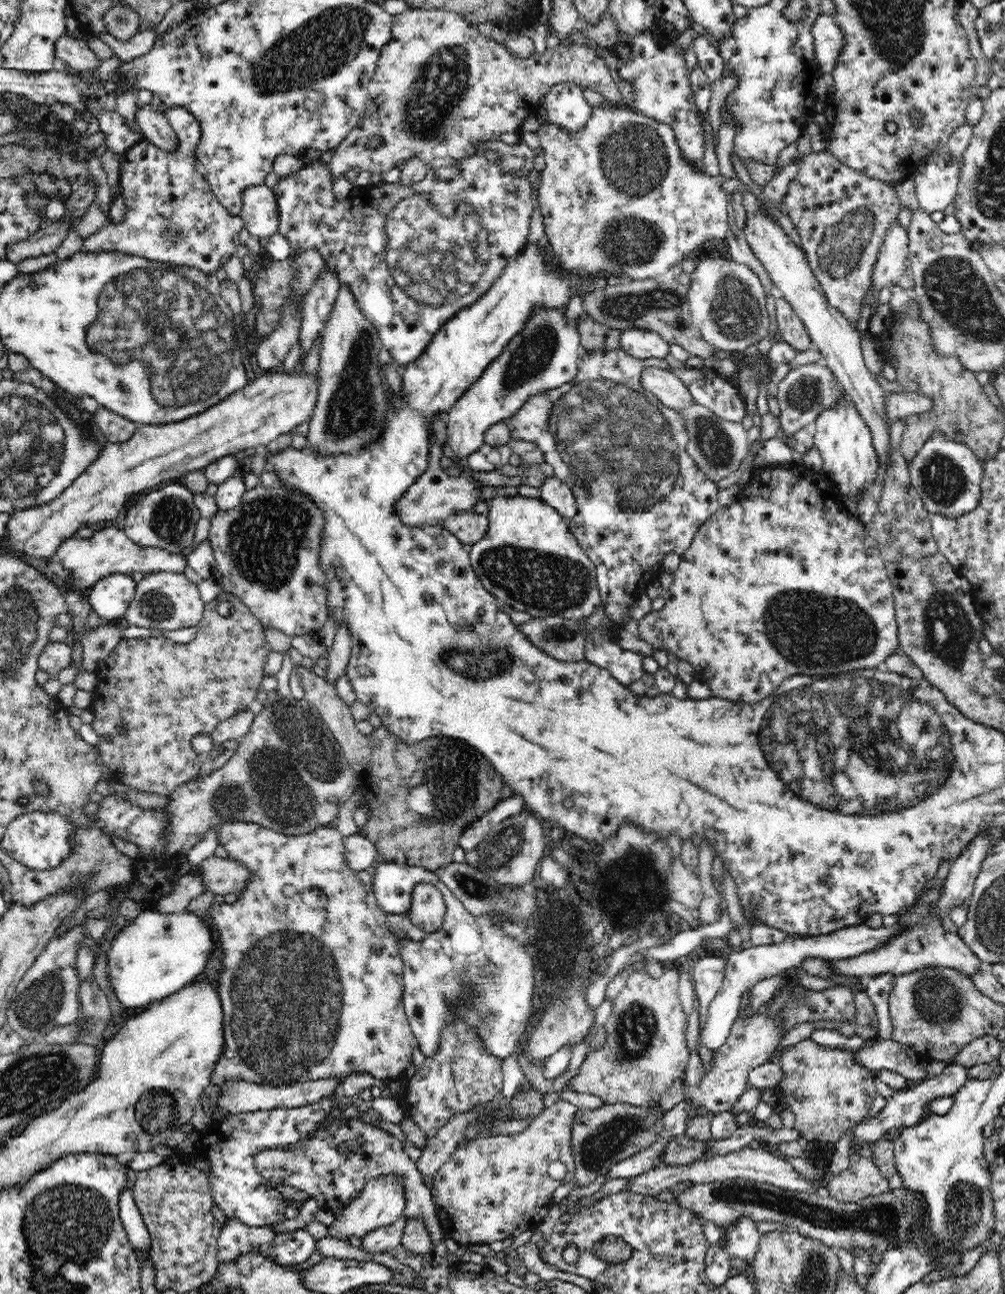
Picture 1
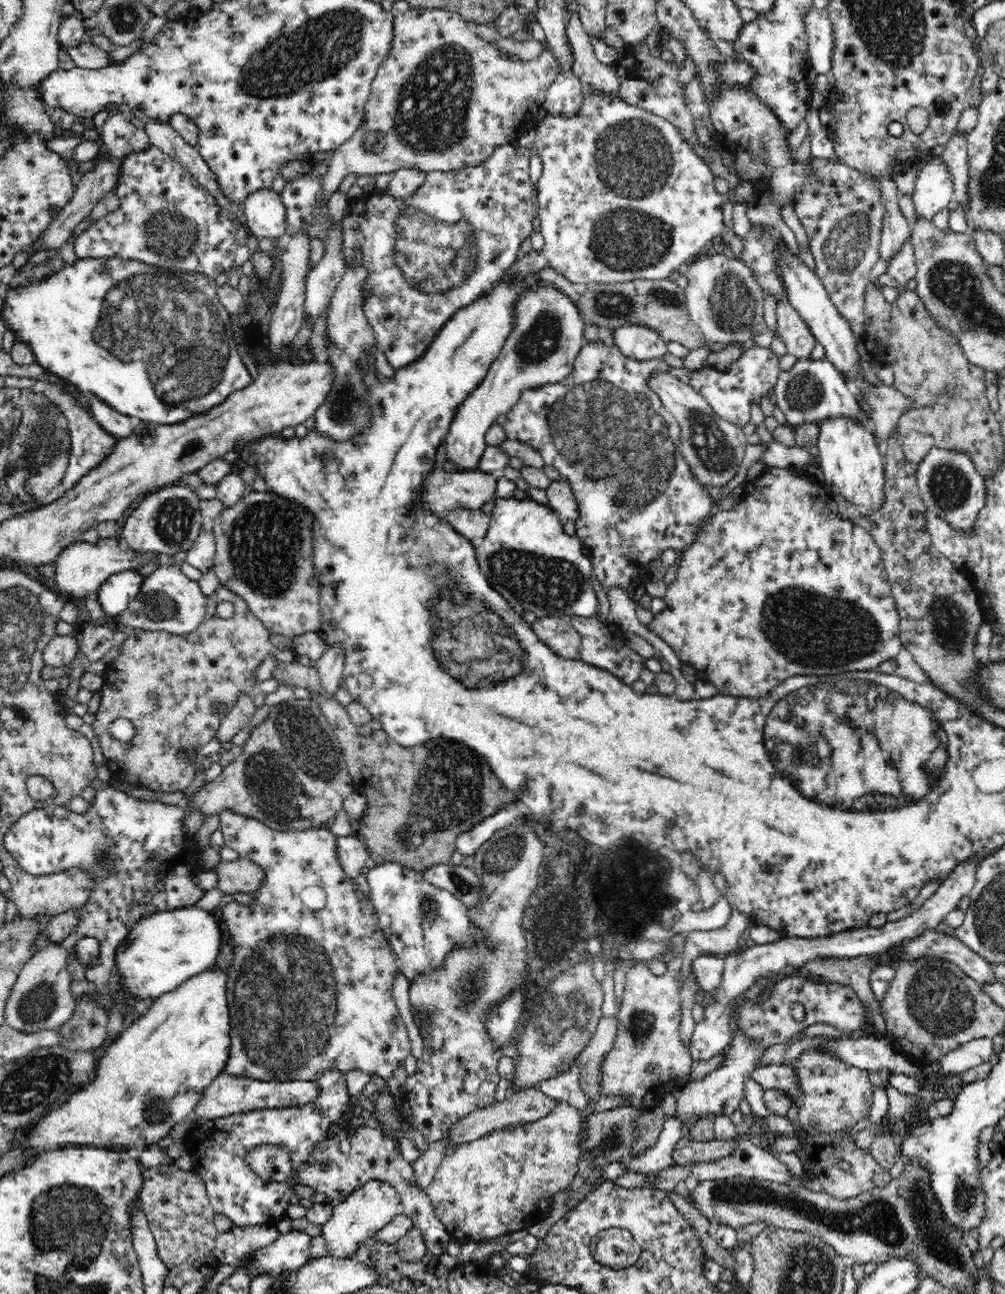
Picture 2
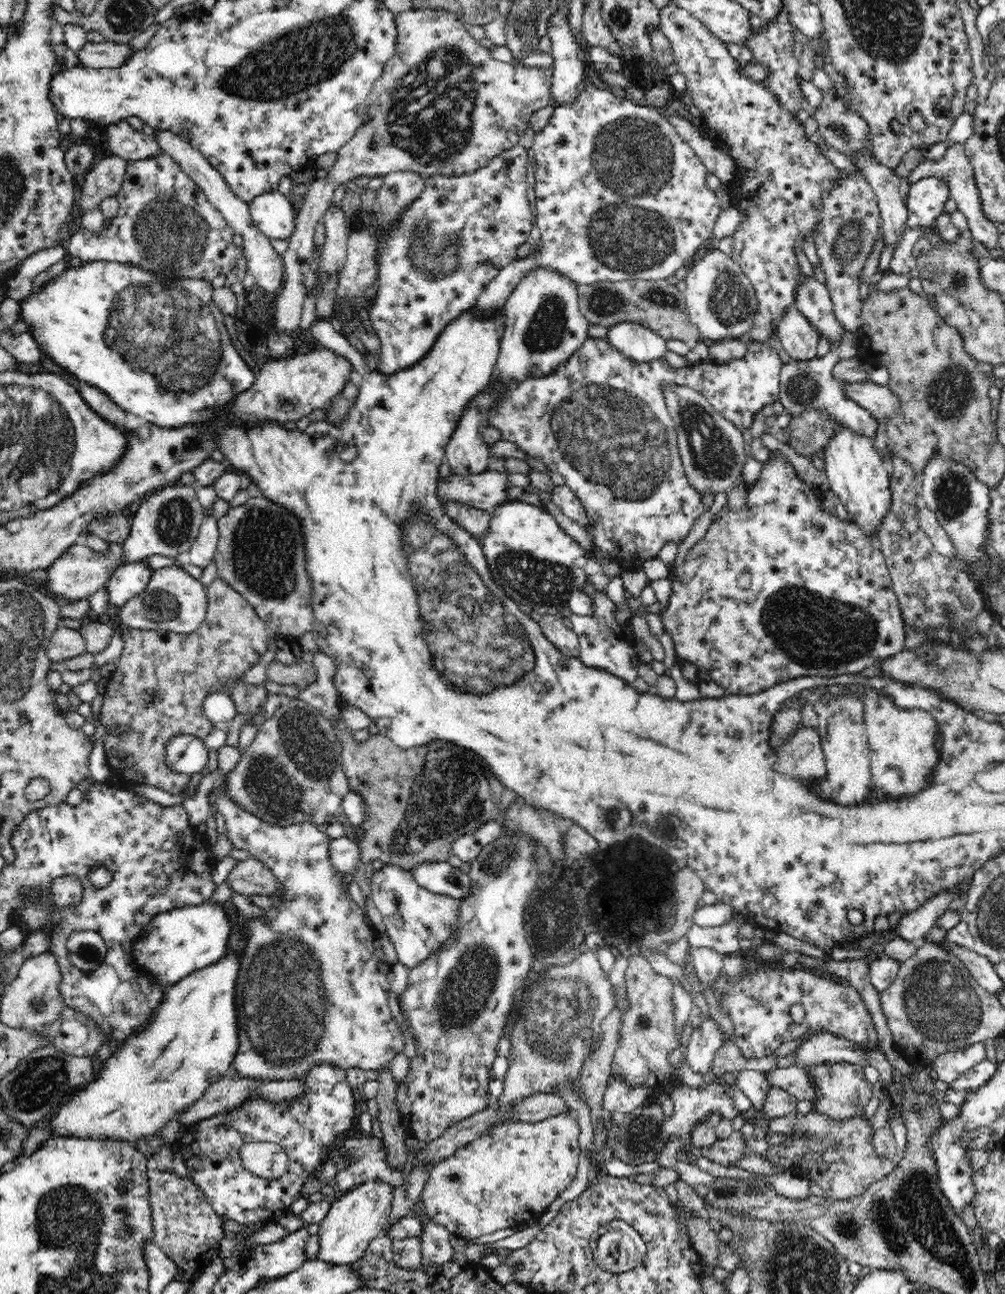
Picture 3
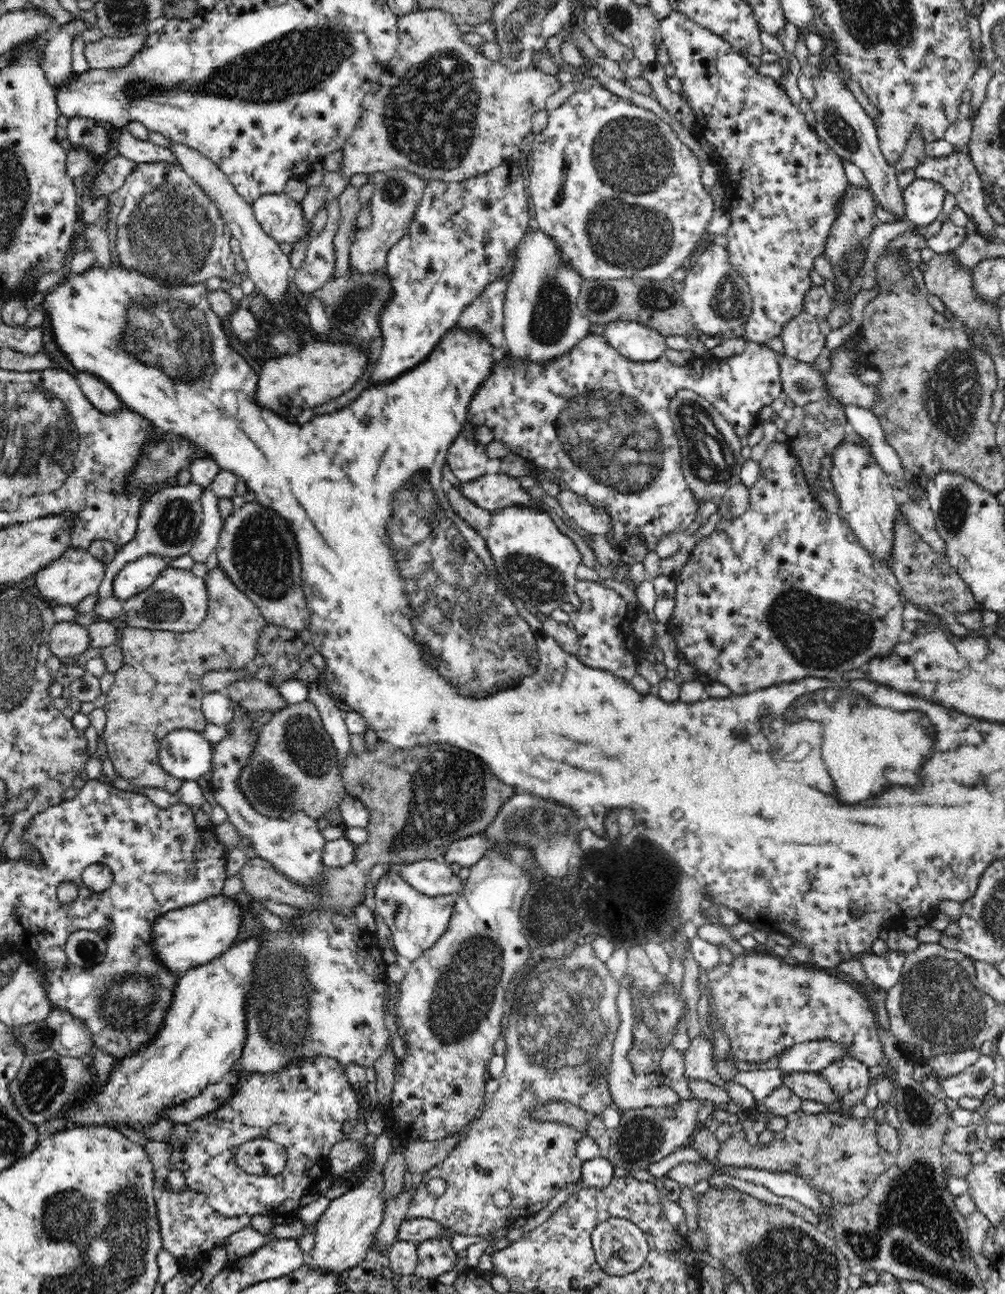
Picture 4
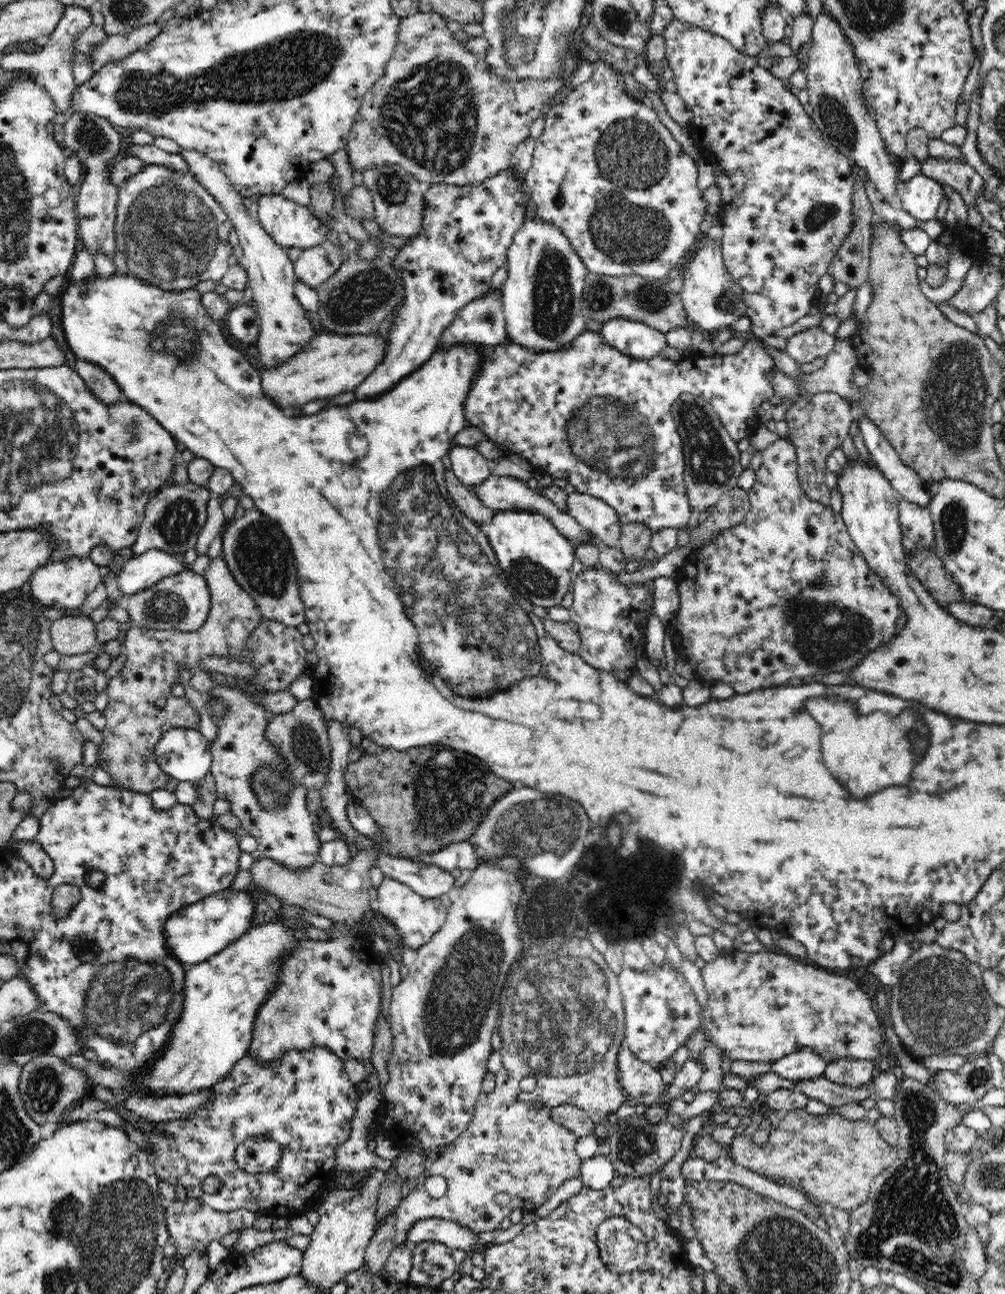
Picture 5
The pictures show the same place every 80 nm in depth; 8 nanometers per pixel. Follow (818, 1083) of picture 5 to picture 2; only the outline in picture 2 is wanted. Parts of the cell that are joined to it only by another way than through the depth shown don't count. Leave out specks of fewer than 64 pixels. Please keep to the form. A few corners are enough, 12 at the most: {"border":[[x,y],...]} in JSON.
{"border":[[768,1064],[751,1074],[764,1089],[796,1099],[802,1094],[796,1071]]}

